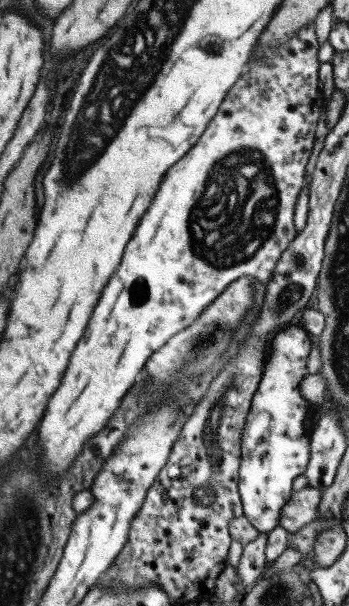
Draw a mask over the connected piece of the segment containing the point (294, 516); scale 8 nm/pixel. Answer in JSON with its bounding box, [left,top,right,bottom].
[278,485,321,531]

